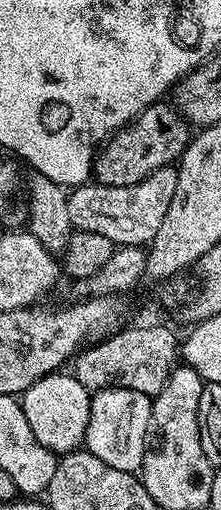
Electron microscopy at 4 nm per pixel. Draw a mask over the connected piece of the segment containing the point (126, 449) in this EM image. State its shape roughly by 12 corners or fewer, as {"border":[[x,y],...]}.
{"border":[[104,387],[84,440],[104,465],[141,472],[152,399]]}

